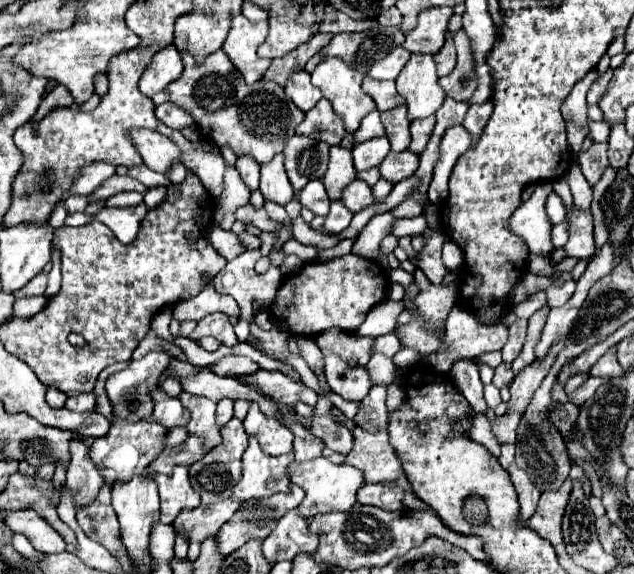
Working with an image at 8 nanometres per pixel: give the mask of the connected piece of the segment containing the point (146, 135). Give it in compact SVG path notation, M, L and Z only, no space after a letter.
M136 128L128 132L130 142L136 146L138 154L142 156L144 164L154 172L166 172L172 160L180 160L178 146L172 144L166 136L156 134L148 128Z

